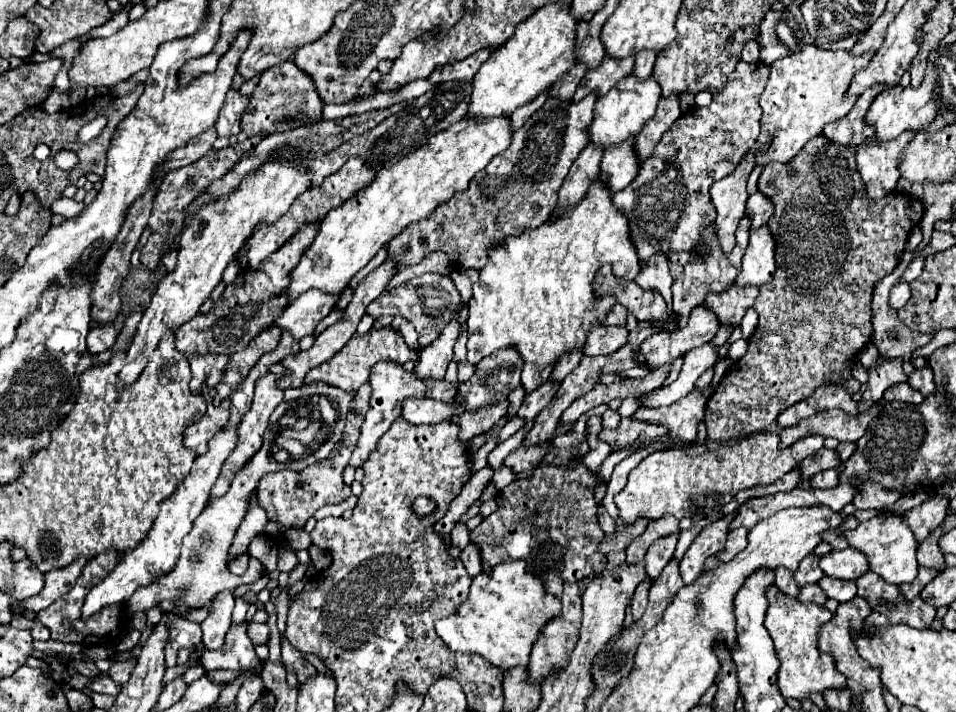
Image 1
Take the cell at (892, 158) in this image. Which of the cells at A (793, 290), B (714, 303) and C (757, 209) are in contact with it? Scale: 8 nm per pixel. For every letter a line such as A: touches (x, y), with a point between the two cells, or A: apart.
A: touches (864, 182)
B: apart
C: apart

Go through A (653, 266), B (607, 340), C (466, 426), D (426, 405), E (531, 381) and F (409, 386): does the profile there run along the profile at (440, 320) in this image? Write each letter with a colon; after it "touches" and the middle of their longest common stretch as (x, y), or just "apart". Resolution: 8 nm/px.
A: apart
B: apart
C: apart
D: apart
E: apart
F: apart

